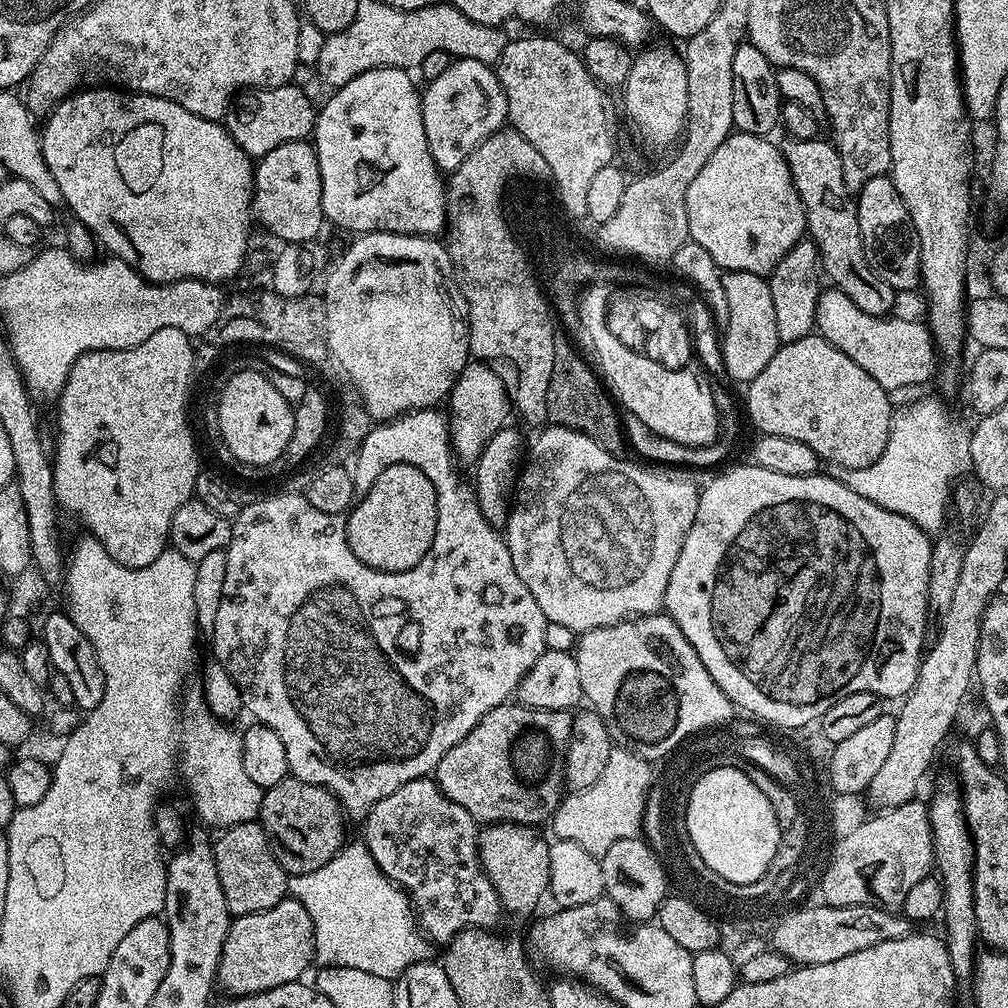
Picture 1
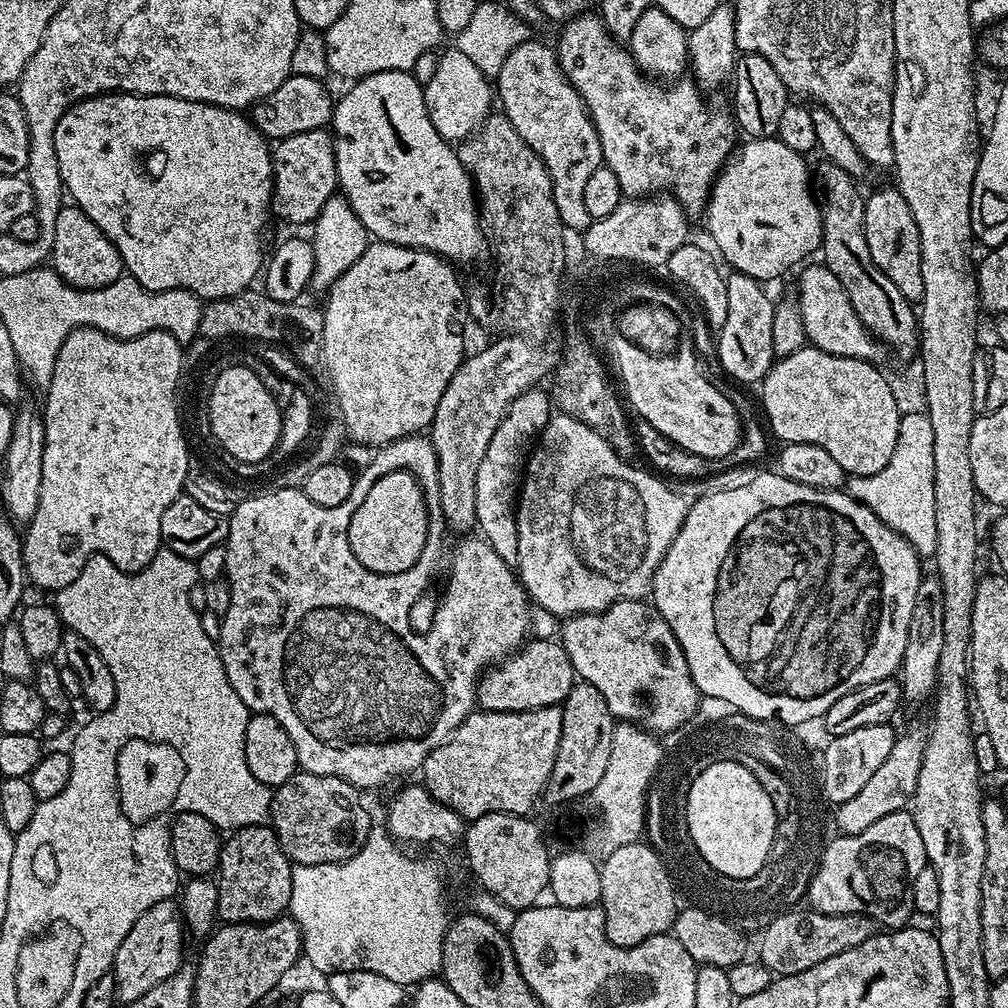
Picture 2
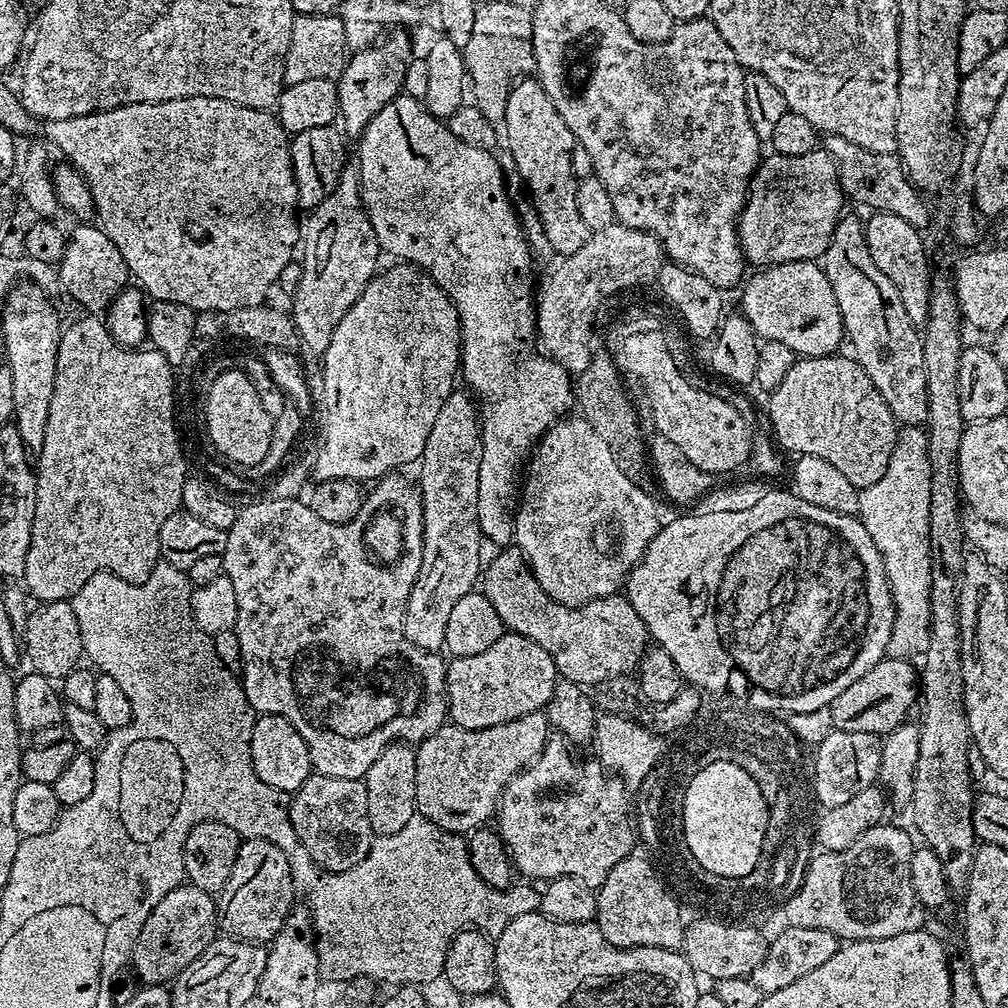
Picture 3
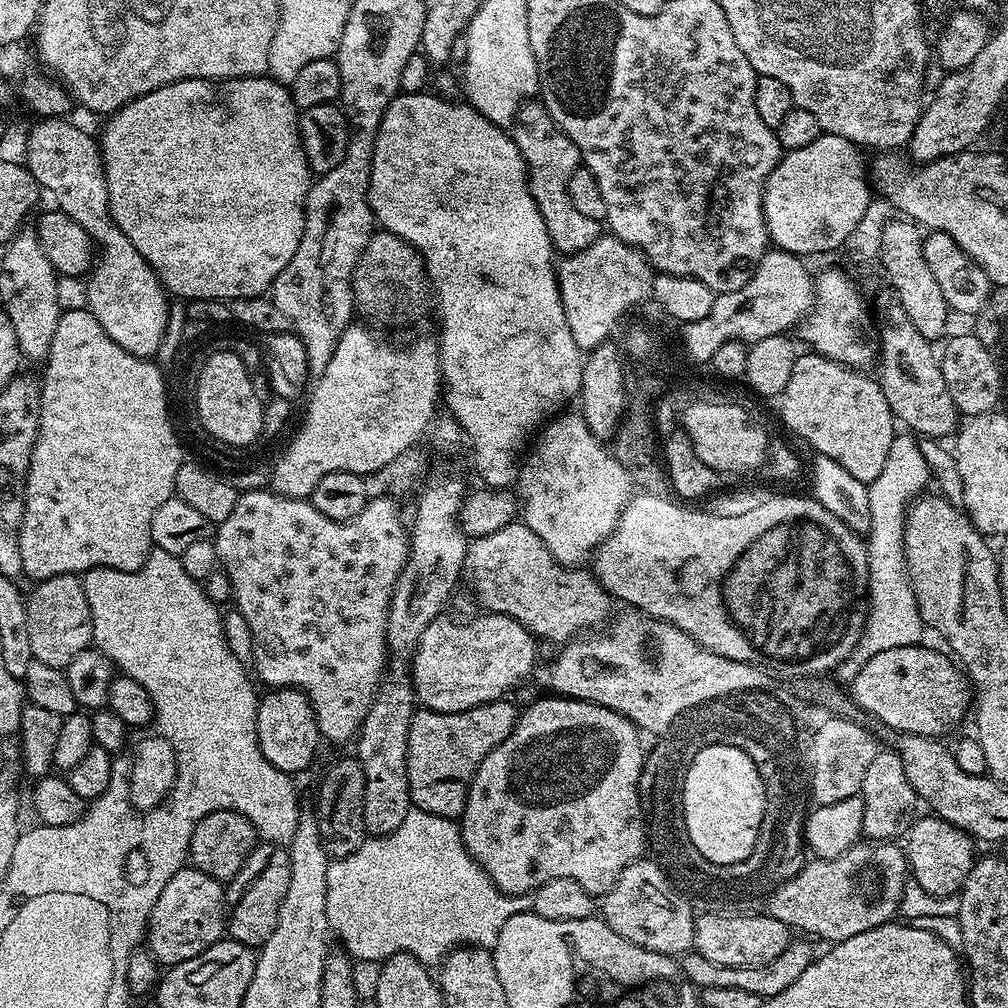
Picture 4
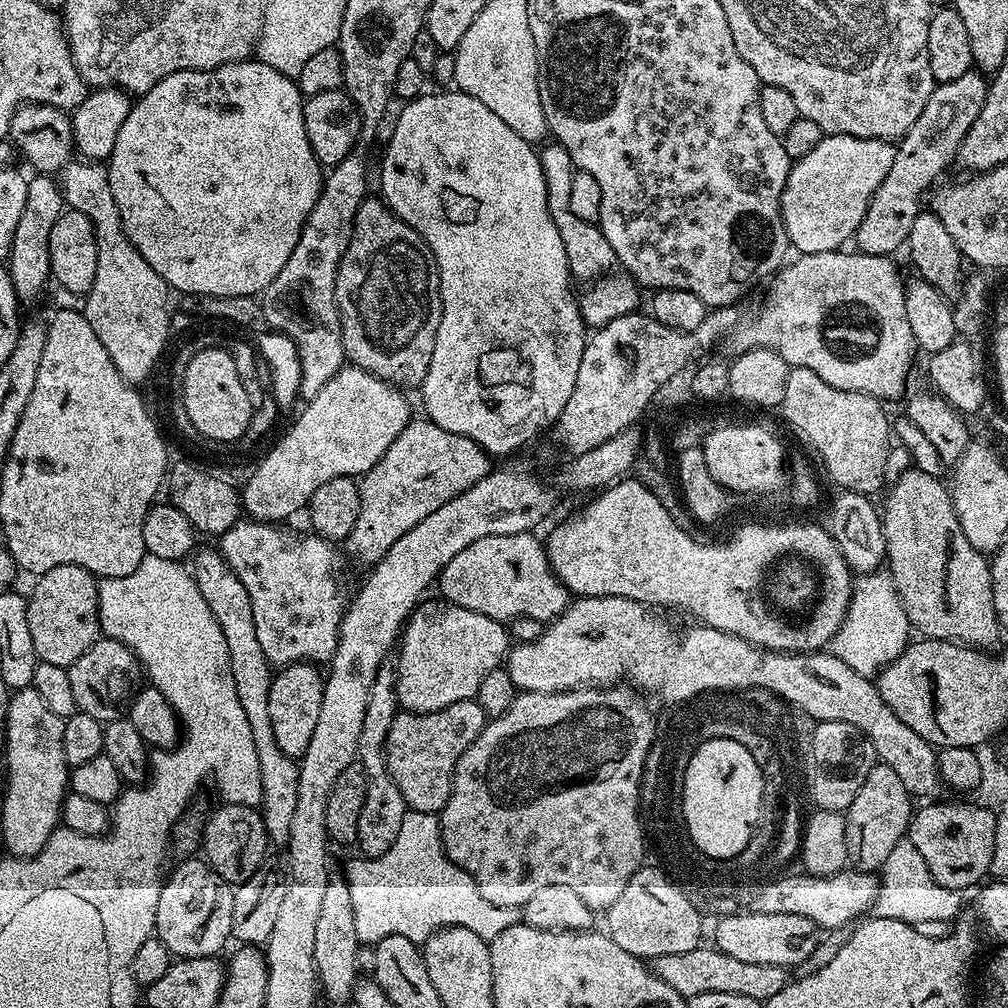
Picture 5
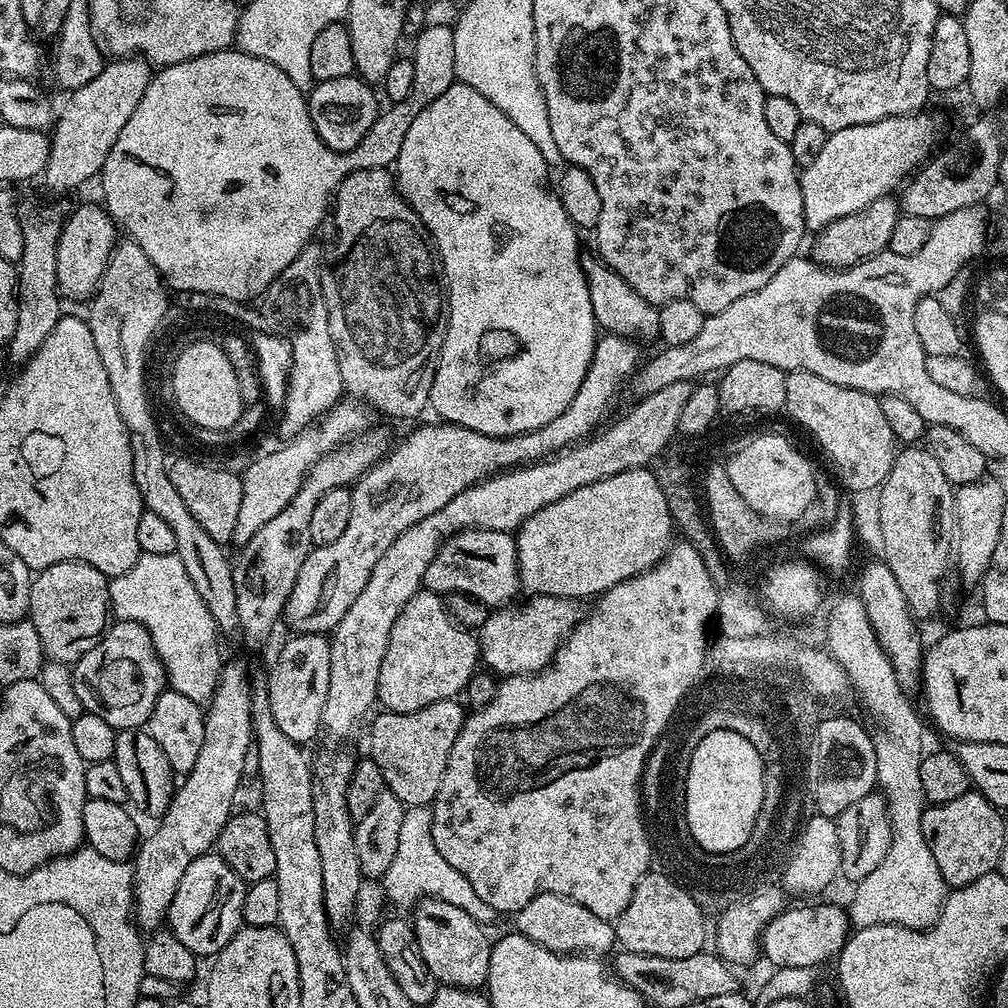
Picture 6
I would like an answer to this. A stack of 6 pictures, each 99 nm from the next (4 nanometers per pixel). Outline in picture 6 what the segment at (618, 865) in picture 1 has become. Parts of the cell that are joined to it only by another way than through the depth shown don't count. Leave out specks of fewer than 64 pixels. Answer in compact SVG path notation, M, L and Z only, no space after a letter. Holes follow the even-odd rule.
M656 870L649 871L642 877L634 890L634 898L630 898L630 906L622 910L622 914L614 921L616 930L616 944L623 951L634 954L650 954L658 958L690 958L690 954L698 954L705 951L706 927L705 916L702 910L695 904L694 899L683 889L679 882Z

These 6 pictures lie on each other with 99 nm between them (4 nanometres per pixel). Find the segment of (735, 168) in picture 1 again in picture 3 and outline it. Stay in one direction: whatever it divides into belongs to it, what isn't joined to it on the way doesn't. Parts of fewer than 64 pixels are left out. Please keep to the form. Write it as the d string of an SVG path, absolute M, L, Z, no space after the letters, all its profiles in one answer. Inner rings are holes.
M817 150L801 156L772 154L769 157L769 160L768 157L761 159L740 212L738 231L745 261L756 264L752 266L794 260L819 261L830 246L846 203L832 155Z

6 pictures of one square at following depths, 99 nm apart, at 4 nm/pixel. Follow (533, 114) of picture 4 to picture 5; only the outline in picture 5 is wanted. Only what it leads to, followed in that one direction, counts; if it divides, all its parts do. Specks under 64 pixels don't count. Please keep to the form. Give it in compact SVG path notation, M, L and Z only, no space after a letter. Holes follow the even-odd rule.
M548 142L539 149L538 155L546 178L546 206L550 210L550 218L554 218L554 226L558 226L558 234L562 234L562 247L566 250L569 273L576 282L599 281L605 273L617 267L616 255L606 234L602 234L599 223L582 222L582 218L577 218L574 210L570 210L570 182L574 171L570 154L566 154L561 144Z

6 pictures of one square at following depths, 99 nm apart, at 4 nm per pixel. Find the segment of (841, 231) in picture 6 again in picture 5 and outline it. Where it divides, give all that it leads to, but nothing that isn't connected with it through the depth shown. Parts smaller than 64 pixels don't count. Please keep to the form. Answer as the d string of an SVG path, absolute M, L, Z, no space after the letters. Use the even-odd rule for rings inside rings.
M976 70L962 74L962 78L954 78L954 82L936 84L933 87L926 106L922 106L922 114L918 114L914 126L910 126L910 130L906 130L906 134L900 137L896 144L894 166L890 166L890 174L886 174L882 186L878 186L878 190L874 190L870 198L866 214L854 237L855 247L859 251L871 256L891 257L896 254L892 252L898 251L899 248L901 251L907 245L910 226L914 226L914 218L918 218L918 214L922 211L920 199L923 198L924 191L926 196L929 189L941 179L939 176L948 167L953 167L958 150L962 146L962 138L966 138L970 126L974 126L974 118L978 118L978 113L982 110L982 102L986 102L987 93L988 80Z

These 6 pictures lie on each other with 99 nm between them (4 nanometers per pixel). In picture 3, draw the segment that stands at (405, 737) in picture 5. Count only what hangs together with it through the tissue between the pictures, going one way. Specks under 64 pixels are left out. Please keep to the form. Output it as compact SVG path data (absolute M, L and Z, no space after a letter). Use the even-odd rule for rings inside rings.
M540 710L501 720L485 728L464 727L455 722L441 724L415 745L417 813L440 828L461 834L487 825L508 777L525 762L531 761L549 736L550 723Z

